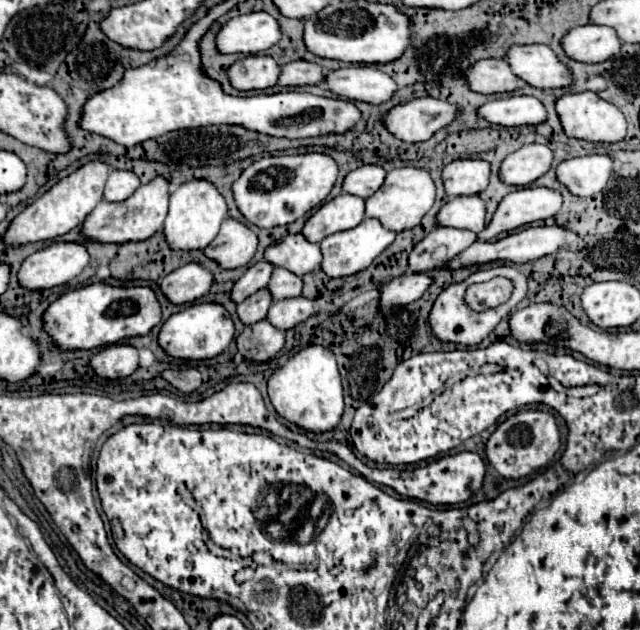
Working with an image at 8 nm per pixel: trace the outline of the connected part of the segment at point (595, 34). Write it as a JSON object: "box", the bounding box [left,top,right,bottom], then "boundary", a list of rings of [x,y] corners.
{"box":[562,24,620,62],"boundary":[[[586,24],[570,30],[562,38],[566,54],[580,62],[606,62],[620,52],[620,36],[610,26]]]}

